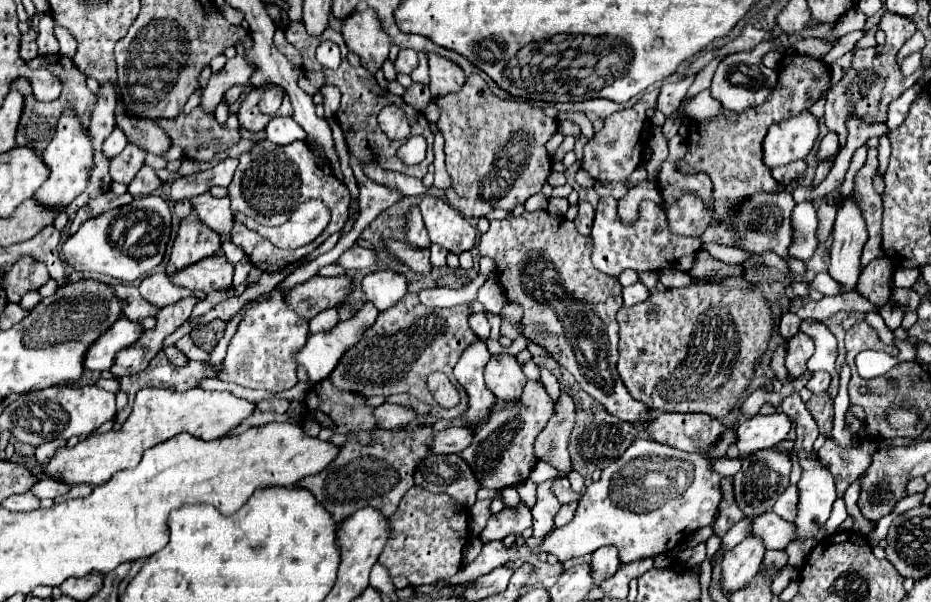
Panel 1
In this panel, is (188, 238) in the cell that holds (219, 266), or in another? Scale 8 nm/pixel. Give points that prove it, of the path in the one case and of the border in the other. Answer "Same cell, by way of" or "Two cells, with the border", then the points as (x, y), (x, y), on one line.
Two cells, with the border (170, 277), (180, 270), (185, 270), (188, 266), (201, 262), (204, 258), (215, 255)

